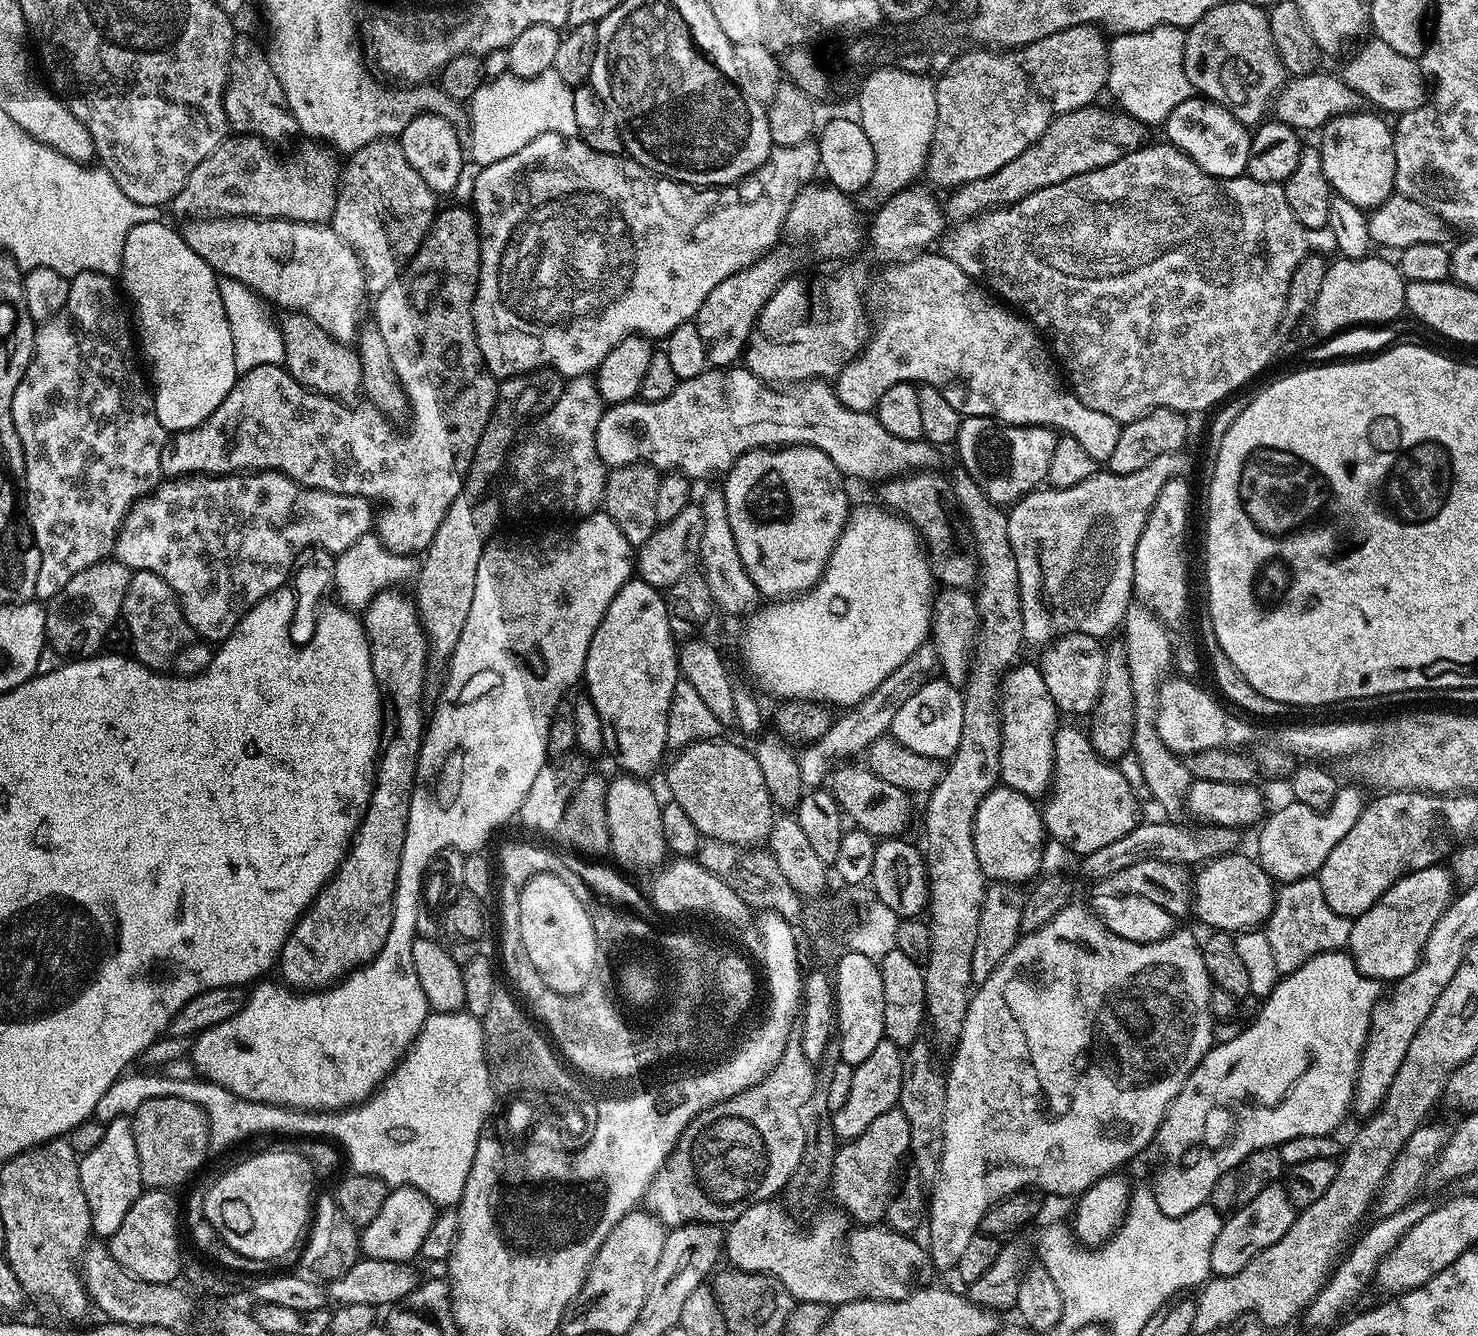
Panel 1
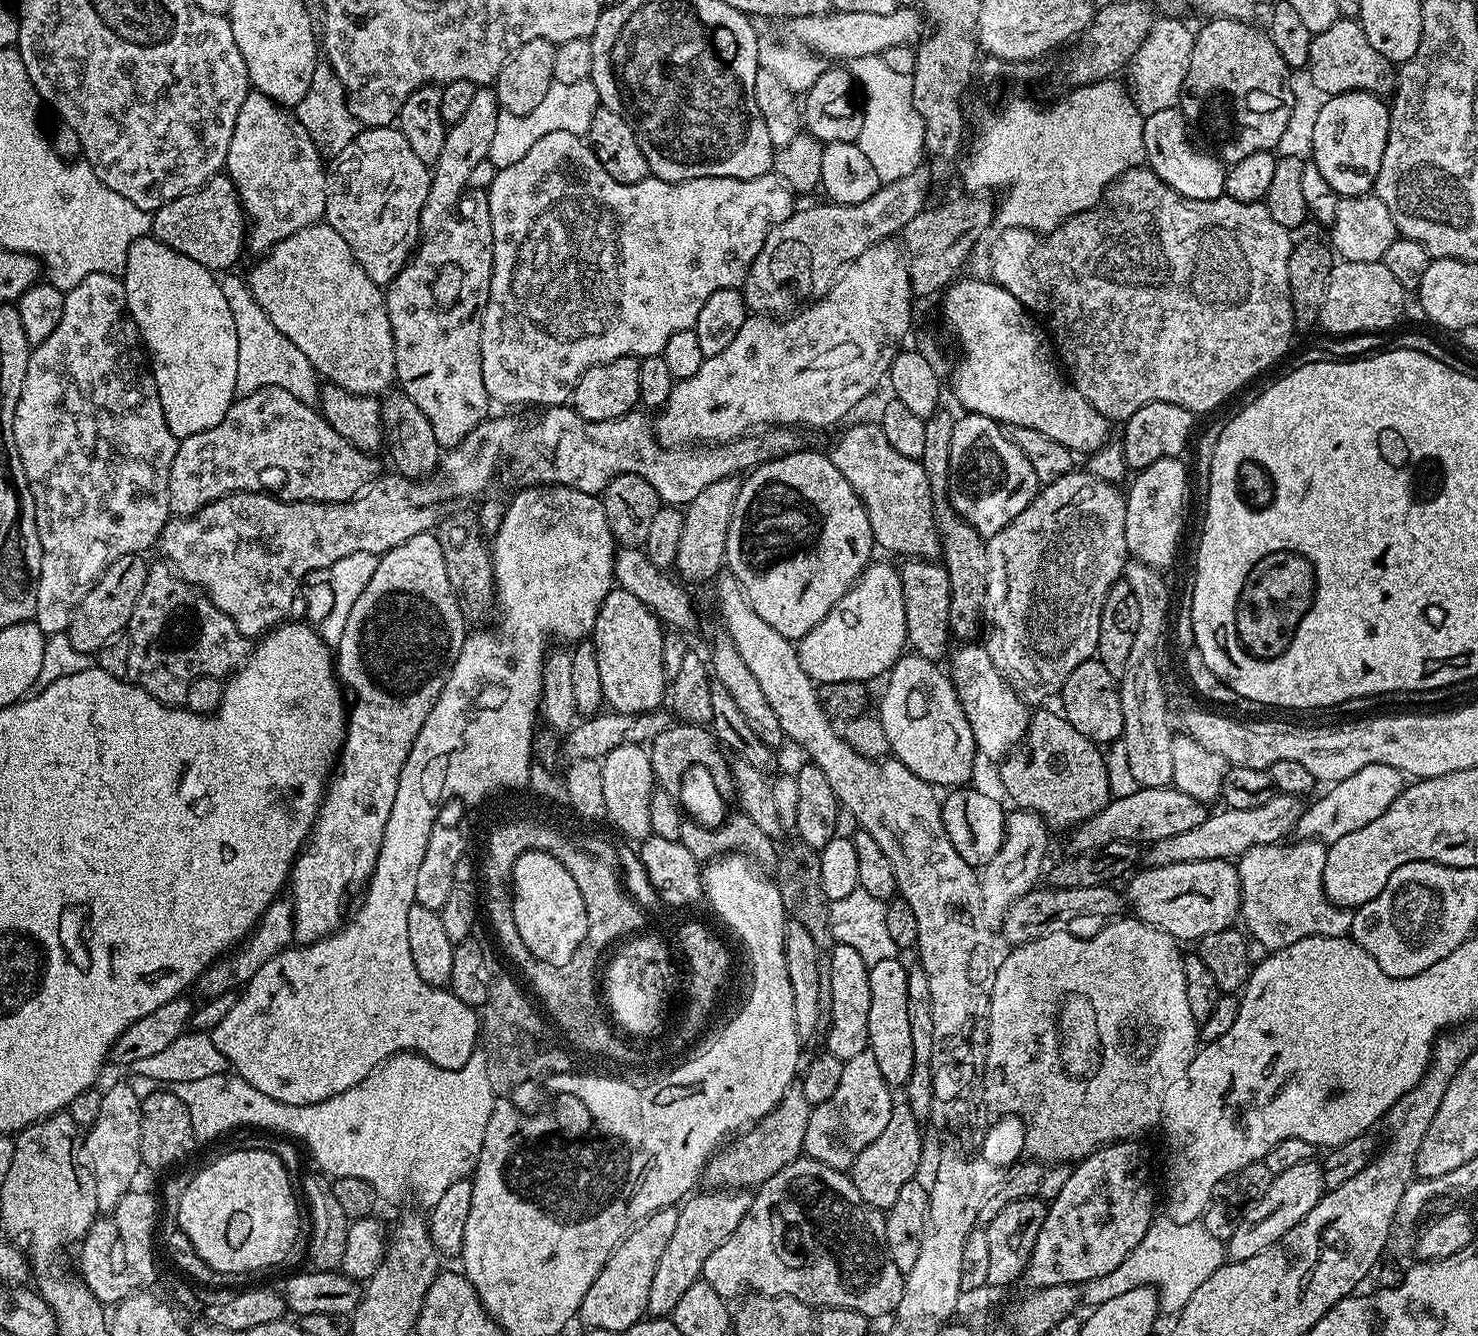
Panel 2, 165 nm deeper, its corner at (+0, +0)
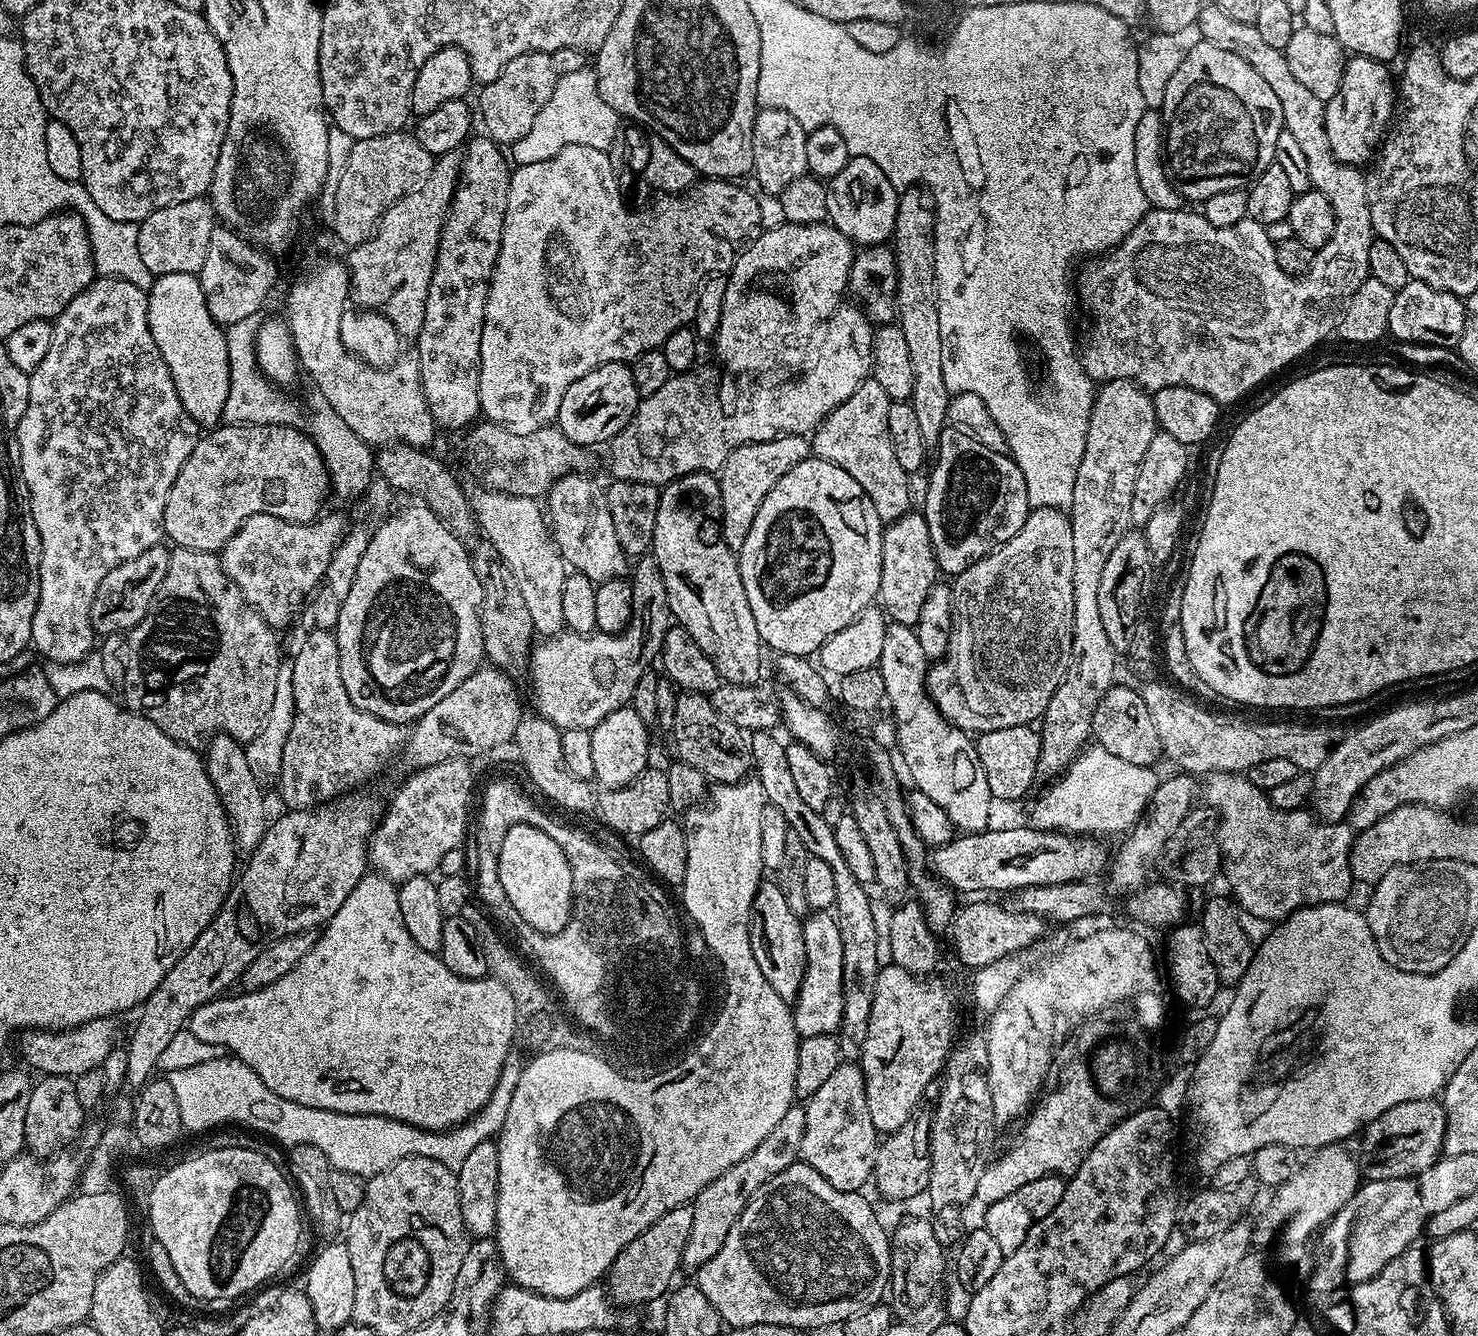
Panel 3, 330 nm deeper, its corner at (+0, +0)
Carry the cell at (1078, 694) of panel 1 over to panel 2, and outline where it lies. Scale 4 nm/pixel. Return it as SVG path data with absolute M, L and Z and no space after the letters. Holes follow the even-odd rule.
M1099 658L1074 666L1070 678L1066 678L1063 688L1058 693L1058 700L1064 703L1062 715L1068 719L1070 726L1074 726L1078 734L1095 740L1097 745L1108 746L1123 737L1124 719L1118 680L1108 673L1108 668L1102 666Z

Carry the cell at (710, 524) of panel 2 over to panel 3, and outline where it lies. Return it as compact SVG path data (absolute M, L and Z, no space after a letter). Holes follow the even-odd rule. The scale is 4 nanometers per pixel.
M807 435L776 436L766 442L754 442L738 446L726 458L720 468L720 514L724 540L734 550L739 550L742 542L746 542L746 534L750 534L750 526L754 526L754 514L758 514L758 506L762 506L762 498L774 490L774 482L782 478L798 462L809 459L810 440Z

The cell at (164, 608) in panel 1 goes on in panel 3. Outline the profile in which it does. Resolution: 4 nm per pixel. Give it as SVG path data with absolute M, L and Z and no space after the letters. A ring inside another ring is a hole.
M173 547L168 553L166 578L162 578L162 586L158 586L158 594L154 594L150 610L146 610L142 622L138 622L135 628L127 633L130 662L126 662L126 682L122 689L125 700L123 703L127 711L145 716L150 722L154 722L154 726L158 726L158 730L162 730L178 743L185 744L187 748L203 749L216 733L224 733L239 742L252 740L262 730L272 708L276 707L277 698L274 696L274 689L277 684L278 666L282 659L276 636L278 636L277 629L269 626L262 618L262 614L258 614L258 610L254 610L254 606L246 602L242 590L238 590L236 583L224 573L217 553Z

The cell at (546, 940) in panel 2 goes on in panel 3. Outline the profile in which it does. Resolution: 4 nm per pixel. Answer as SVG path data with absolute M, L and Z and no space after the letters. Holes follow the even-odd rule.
M529 824L514 826L506 833L503 839L501 853L498 854L498 878L501 879L502 888L506 890L506 897L522 918L524 926L532 927L540 936L557 935L568 925L572 917L572 902L574 893L572 890L572 871L568 865L568 859L563 854L562 848L550 834L542 834Z

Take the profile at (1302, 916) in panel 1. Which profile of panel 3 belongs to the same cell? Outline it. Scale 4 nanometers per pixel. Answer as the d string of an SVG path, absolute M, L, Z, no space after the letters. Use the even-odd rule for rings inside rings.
M1211 771L1203 780L1203 803L1209 808L1215 808L1218 813L1222 872L1223 875L1228 875L1235 903L1245 913L1248 911L1260 920L1280 922L1300 908L1310 908L1314 904L1334 904L1349 899L1348 891L1354 887L1350 866L1354 832L1347 823L1321 820L1308 810L1278 810L1268 801L1263 788L1254 786L1248 781L1247 775L1238 772Z

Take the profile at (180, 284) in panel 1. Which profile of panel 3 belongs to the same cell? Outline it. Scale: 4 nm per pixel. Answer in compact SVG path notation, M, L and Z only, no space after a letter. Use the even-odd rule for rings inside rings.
M199 275L155 277L147 294L150 334L154 334L154 342L170 370L170 378L174 378L174 386L178 390L178 398L182 398L186 414L190 414L198 425L219 425L230 387L227 338L225 329L210 314Z

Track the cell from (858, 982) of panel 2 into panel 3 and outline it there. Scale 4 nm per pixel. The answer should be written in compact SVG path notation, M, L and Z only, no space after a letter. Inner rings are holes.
M828 910L813 911L802 925L806 962L802 986L792 1008L796 1034L800 1038L814 1034L830 1036L839 1033L842 1022L842 936L835 915Z

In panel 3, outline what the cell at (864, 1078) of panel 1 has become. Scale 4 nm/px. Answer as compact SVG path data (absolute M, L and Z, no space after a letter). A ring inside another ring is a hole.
M841 1062L830 1074L830 1079L803 1105L806 1114L804 1133L800 1142L799 1159L809 1164L834 1190L843 1192L860 1192L864 1183L872 1180L872 1167L876 1161L878 1147L878 1133L876 1127L870 1122L869 1107L866 1106L866 1086L864 1085L864 1071L859 1063Z

